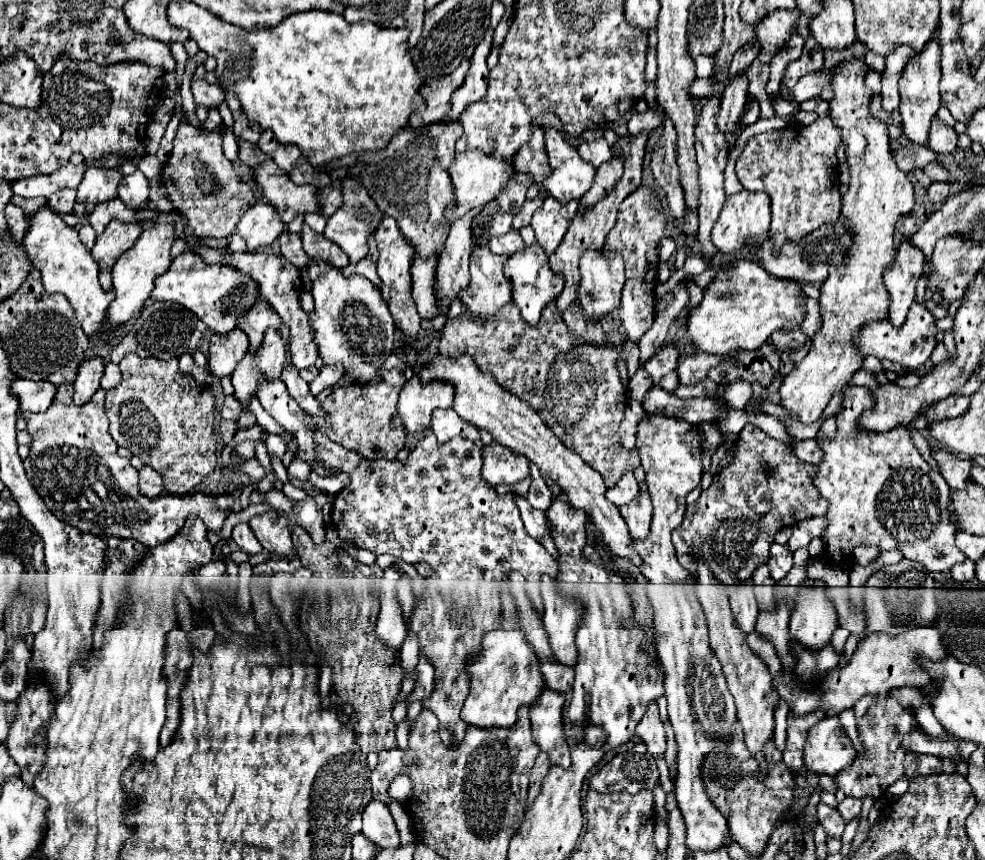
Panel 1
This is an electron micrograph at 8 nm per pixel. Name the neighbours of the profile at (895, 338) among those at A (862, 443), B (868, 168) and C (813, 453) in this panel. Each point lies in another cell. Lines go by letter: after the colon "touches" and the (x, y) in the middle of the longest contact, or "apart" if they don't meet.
A: apart
B: touches (858, 333)
C: apart

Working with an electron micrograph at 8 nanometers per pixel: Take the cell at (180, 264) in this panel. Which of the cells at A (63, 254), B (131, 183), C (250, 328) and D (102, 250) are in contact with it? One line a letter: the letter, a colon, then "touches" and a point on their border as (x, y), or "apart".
A: apart
B: apart
C: touches (247, 313)
D: apart

